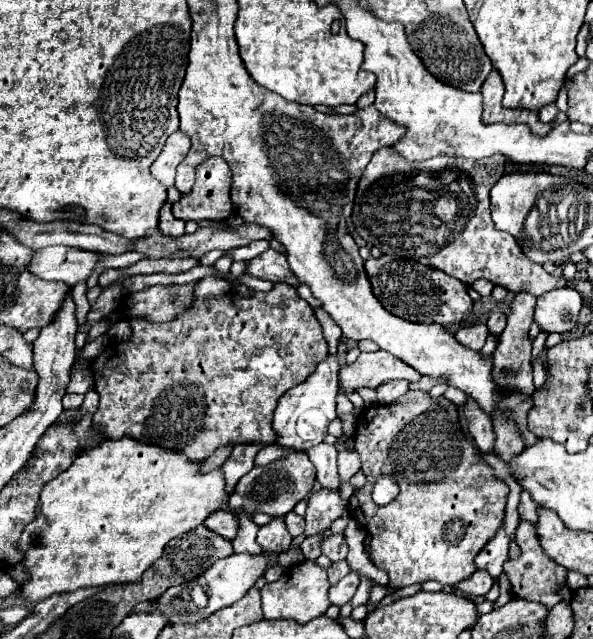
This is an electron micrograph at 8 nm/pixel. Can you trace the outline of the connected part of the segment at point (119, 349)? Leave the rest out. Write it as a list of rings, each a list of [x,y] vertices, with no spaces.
[[[284,282],[274,284],[270,292],[252,296],[234,292],[234,296],[198,298],[188,312],[168,324],[148,324],[146,320],[130,320],[130,324],[130,342],[110,340],[102,354],[90,362],[94,390],[100,394],[92,422],[110,440],[130,436],[180,452],[192,462],[206,460],[226,444],[274,444],[278,434],[272,428],[272,414],[280,396],[304,382],[312,368],[328,356],[328,344],[312,306]]]

